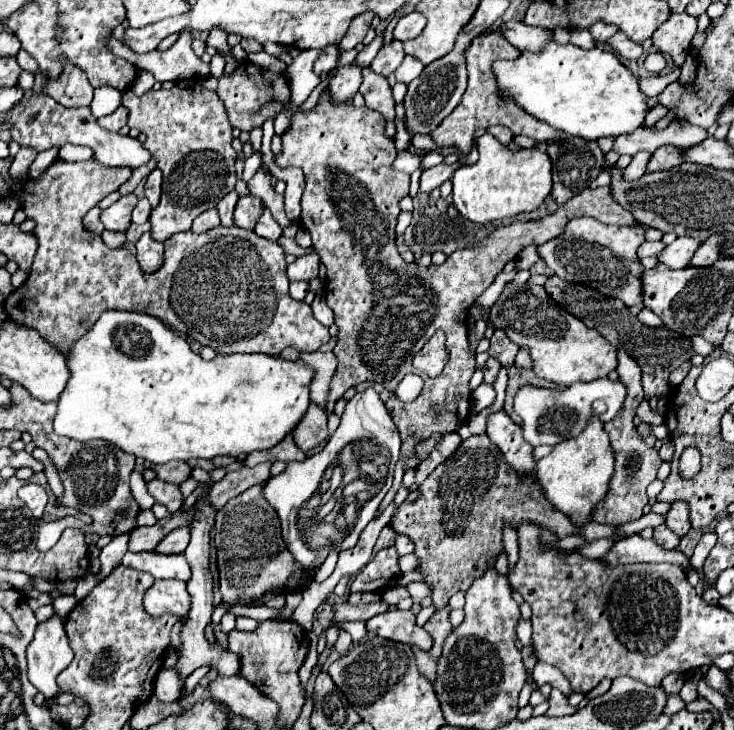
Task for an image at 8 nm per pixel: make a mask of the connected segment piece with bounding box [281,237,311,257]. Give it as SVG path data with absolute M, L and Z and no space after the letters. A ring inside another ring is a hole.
M281 237L281 245L285 247L285 253L291 253L291 255L295 255L295 257L307 255L307 253L311 251L311 247L309 247L309 249L301 249L293 239L287 239L287 237Z

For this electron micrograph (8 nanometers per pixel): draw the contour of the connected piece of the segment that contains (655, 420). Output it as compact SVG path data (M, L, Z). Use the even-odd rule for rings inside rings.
M647 399L641 401L641 405L639 405L639 409L637 409L637 415L639 415L645 423L649 423L649 425L661 425L661 423L665 423L663 415L659 415L657 411L653 411L653 409L649 407L649 401L647 401Z

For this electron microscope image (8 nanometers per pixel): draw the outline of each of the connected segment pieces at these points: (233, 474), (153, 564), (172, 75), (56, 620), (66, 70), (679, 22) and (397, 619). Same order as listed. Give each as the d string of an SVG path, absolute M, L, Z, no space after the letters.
M271 461L259 463L253 469L241 467L237 471L229 471L221 481L213 483L213 487L209 489L209 499L211 505L215 505L217 509L221 509L229 499L241 495L245 489L249 489L255 483L265 483L271 475Z
M127 551L125 557L121 559L121 565L147 571L155 579L179 579L185 583L191 579L191 567L187 565L187 559L183 555L157 555L153 551L147 551L147 553Z
M181 31L175 45L167 51L151 51L147 55L131 53L123 43L111 36L107 41L110 50L114 54L141 69L153 73L155 81L181 81L181 79L193 79L193 77L207 77L209 75L209 63L203 63L191 49L193 35L191 31Z
M55 615L43 623L39 623L35 631L35 639L27 649L29 661L29 681L51 699L59 693L57 675L69 667L73 661L73 653L63 633L63 617Z
M61 57L61 63L63 63L61 75L57 79L45 79L43 93L47 93L49 97L53 97L57 103L65 107L91 105L93 87L87 75L79 67L71 65L65 57Z
M671 13L669 19L653 33L653 47L659 53L669 53L677 65L683 65L691 39L697 31L697 19L687 13Z
M407 611L379 613L367 621L367 629L369 633L375 633L379 637L399 641L405 645L415 645L423 651L429 651L433 647L433 637L415 623L415 613Z

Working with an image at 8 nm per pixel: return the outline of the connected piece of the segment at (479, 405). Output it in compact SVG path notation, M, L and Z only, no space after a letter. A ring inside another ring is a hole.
M481 383L481 385L471 393L471 409L473 409L473 413L483 411L483 409L489 407L493 401L495 401L495 389L493 389L493 385Z

